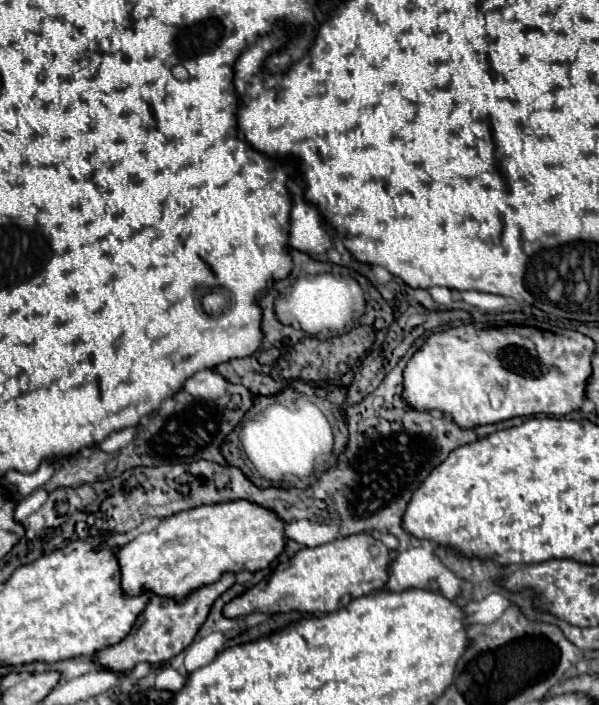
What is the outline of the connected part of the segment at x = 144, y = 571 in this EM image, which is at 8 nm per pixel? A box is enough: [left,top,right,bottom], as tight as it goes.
[120,502,286,600]

